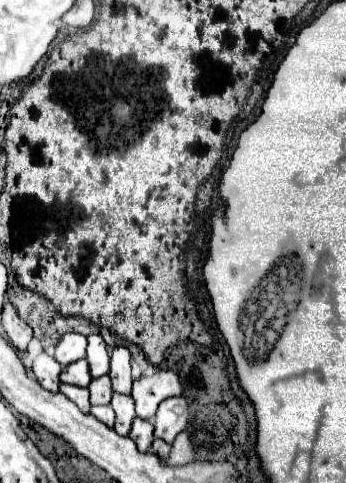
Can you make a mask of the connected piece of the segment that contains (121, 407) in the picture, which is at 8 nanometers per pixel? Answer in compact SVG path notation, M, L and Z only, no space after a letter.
M113 394L113 400L111 400L111 406L117 414L117 420L115 420L115 432L119 436L127 436L129 430L131 430L131 422L135 418L135 402L131 396L123 396L123 394Z

